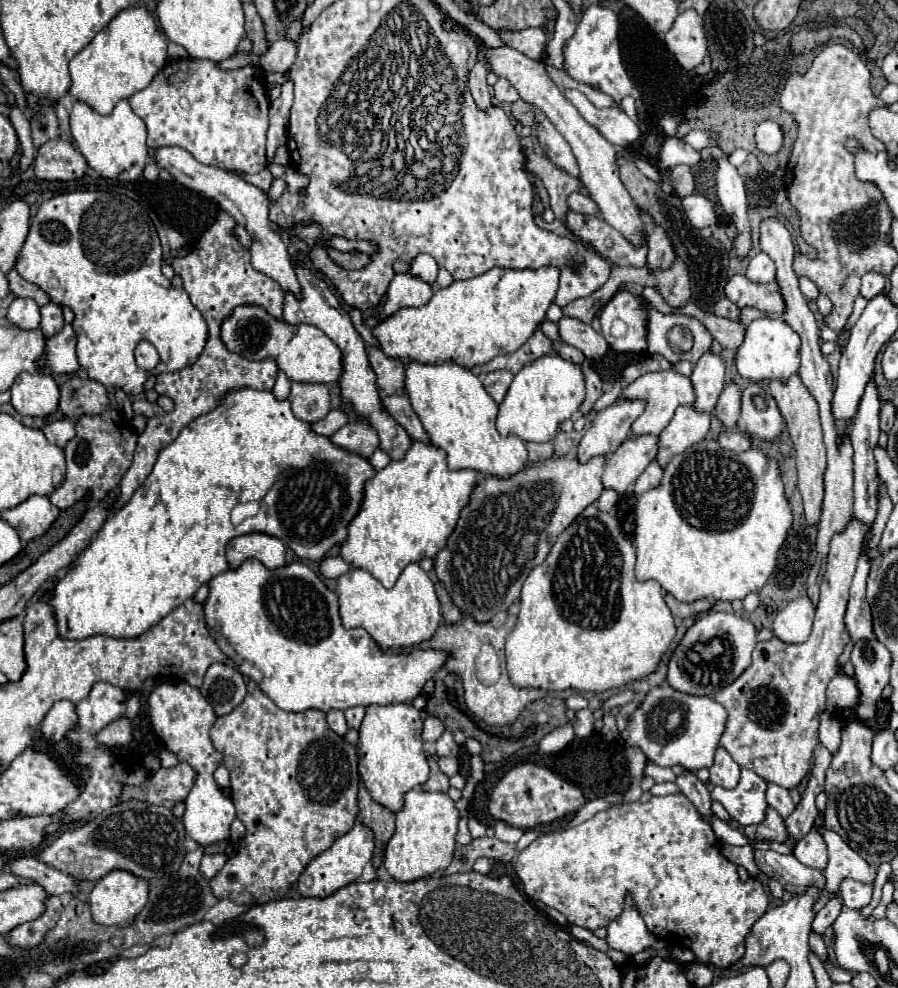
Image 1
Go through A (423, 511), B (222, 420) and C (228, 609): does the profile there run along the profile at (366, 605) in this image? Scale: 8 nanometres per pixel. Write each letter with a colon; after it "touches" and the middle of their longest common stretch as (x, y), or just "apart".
A: touches (380, 580)
B: apart
C: touches (365, 629)

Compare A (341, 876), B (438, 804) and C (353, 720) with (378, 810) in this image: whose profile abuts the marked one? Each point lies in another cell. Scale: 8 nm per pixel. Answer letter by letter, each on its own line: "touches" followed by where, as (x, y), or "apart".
A: touches (371, 835)
B: touches (389, 840)
C: apart

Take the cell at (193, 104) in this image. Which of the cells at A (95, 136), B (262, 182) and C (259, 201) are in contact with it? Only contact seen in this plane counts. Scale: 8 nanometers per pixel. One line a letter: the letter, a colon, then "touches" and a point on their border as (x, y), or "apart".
A: touches (142, 120)
B: touches (248, 173)
C: touches (194, 156)

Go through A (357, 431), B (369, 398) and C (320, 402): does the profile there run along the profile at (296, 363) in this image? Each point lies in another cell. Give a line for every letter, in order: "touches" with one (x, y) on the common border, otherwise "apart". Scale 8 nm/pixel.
A: apart
B: touches (326, 336)
C: touches (311, 382)

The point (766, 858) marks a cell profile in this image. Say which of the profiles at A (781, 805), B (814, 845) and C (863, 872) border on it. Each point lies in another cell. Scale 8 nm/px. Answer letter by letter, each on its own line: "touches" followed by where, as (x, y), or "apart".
A: apart
B: touches (806, 864)
C: touches (825, 881)

